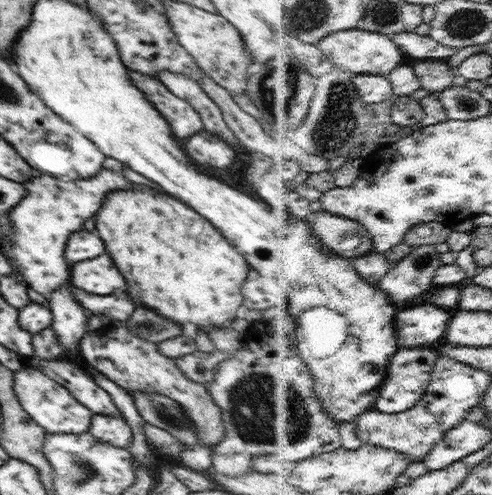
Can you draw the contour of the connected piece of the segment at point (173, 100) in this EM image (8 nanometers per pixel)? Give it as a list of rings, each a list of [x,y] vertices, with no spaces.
[[[129,70],[129,77],[143,95],[163,115],[177,140],[191,137],[204,129],[199,112],[186,100],[177,97],[159,79],[138,71]]]

